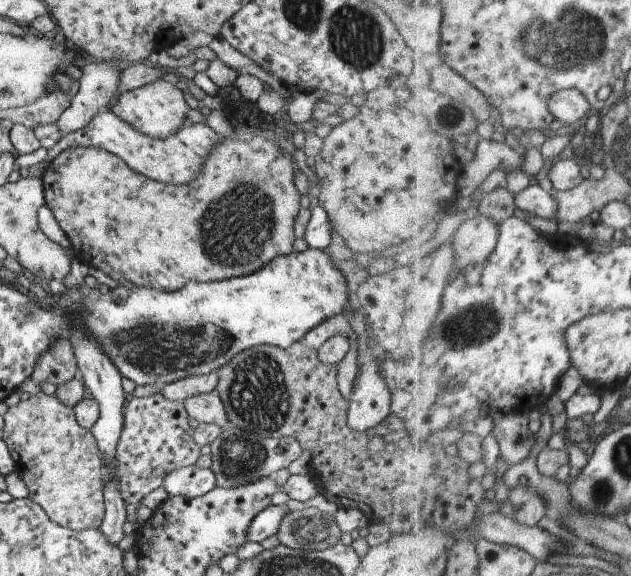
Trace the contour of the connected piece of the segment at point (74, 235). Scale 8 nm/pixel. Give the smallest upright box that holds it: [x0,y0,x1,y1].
[41,97,301,292]

